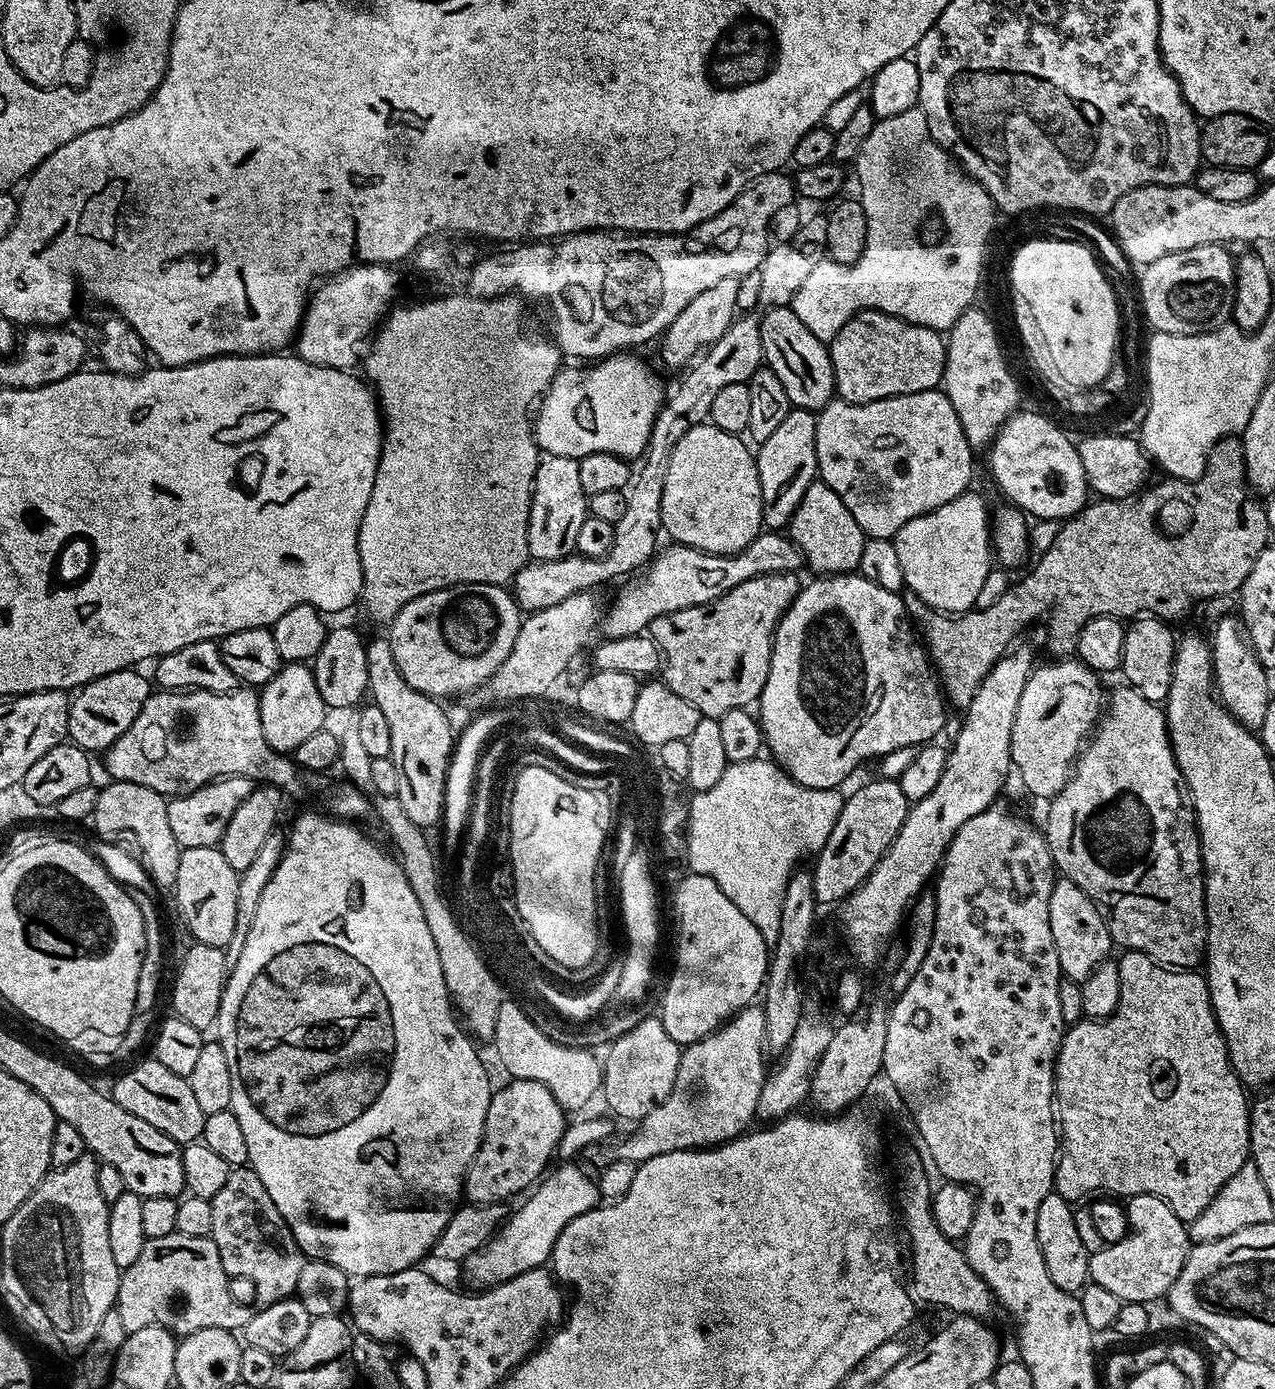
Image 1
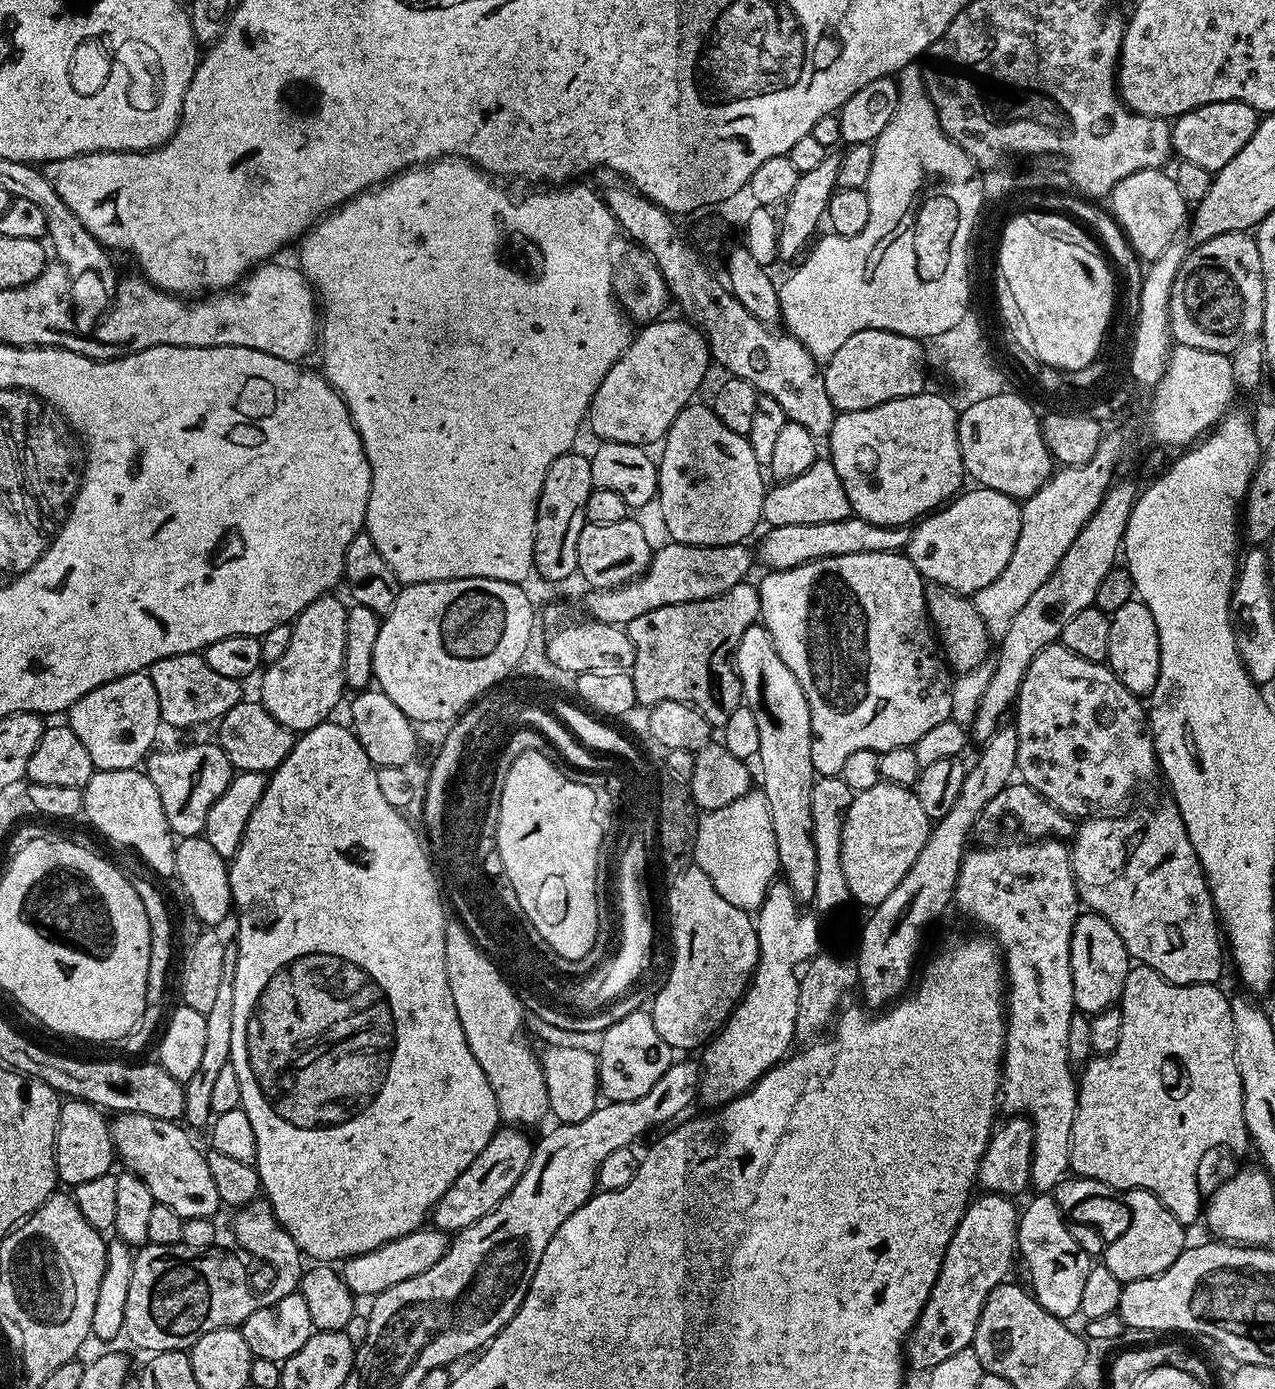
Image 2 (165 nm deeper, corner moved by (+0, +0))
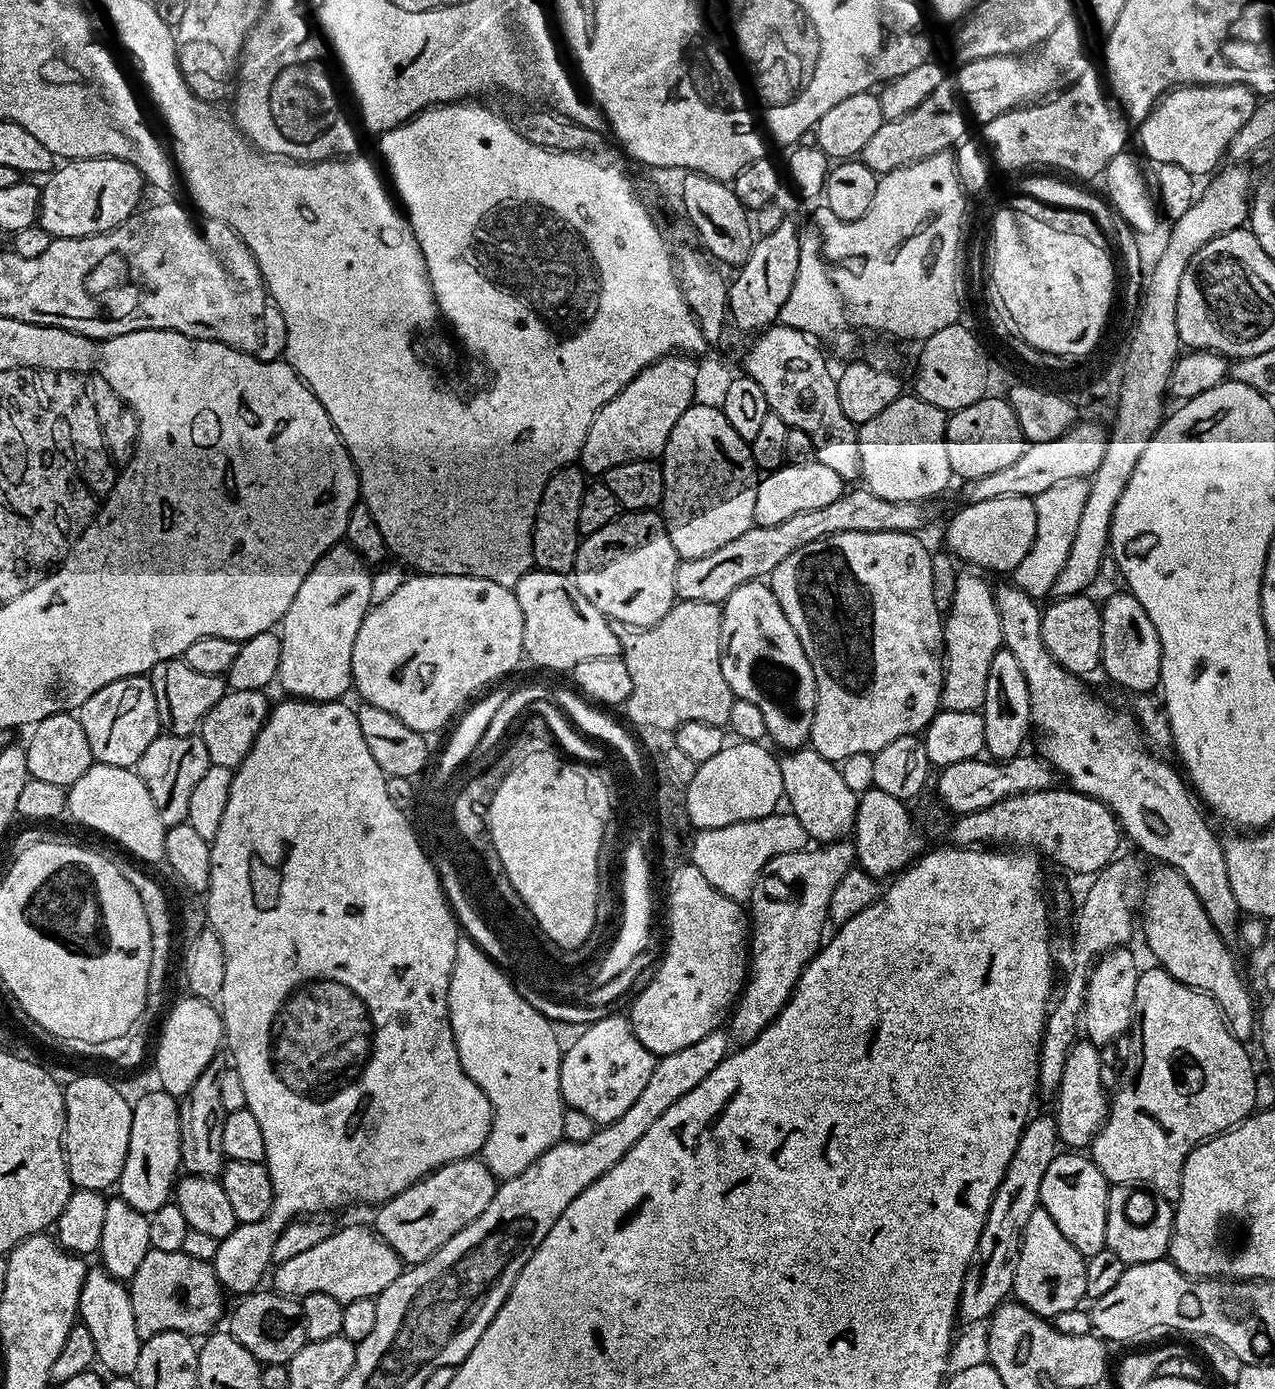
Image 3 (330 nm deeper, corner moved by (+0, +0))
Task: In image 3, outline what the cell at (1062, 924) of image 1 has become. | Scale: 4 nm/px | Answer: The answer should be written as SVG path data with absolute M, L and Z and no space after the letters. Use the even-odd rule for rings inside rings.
M1128 946L1108 949L1092 965L1092 973L1088 975L1082 1032L1097 1046L1109 1044L1111 1040L1133 1027L1136 1011L1134 990L1138 990L1138 978L1142 968L1141 965L1136 965L1136 956L1130 949L1131 947Z

